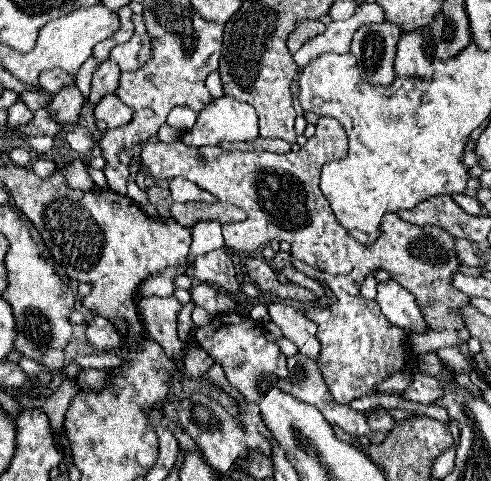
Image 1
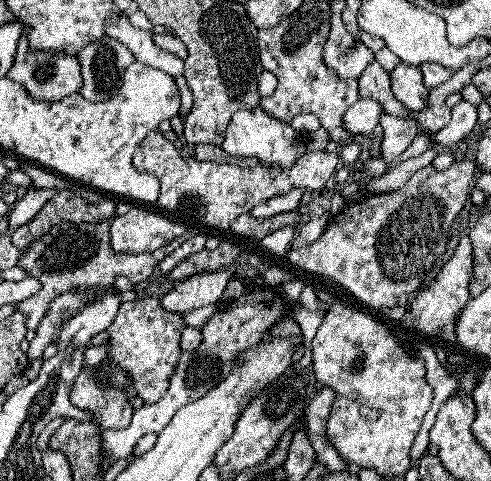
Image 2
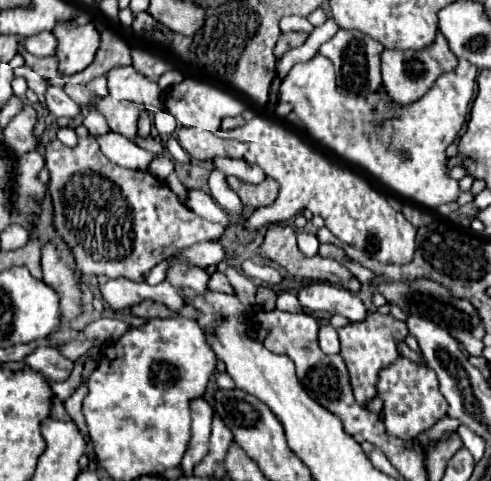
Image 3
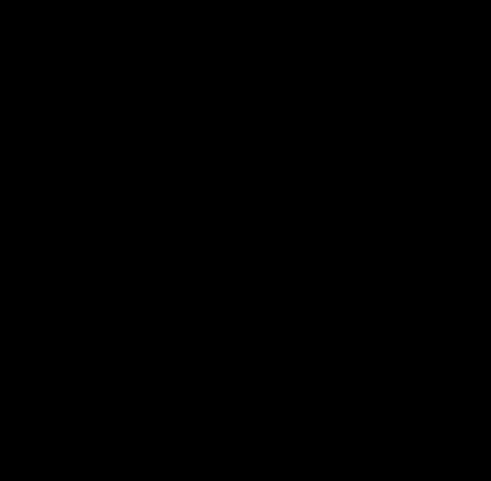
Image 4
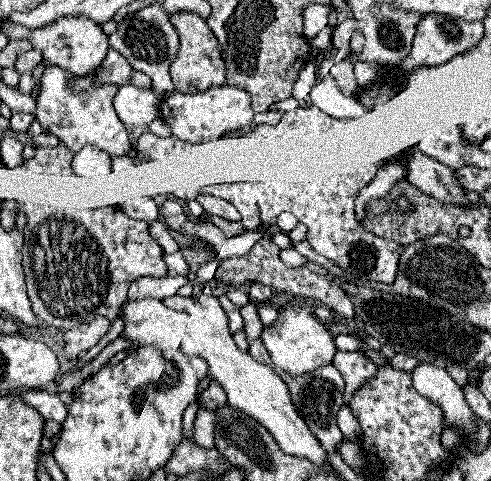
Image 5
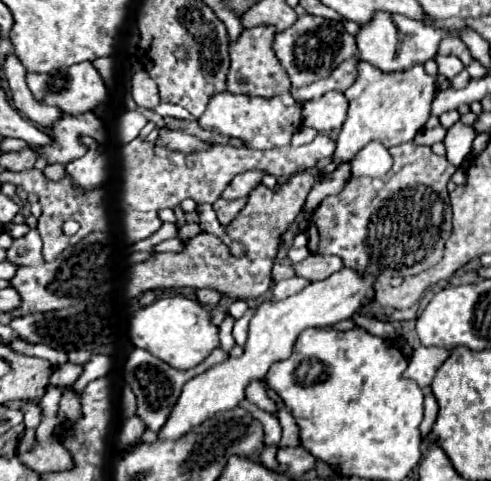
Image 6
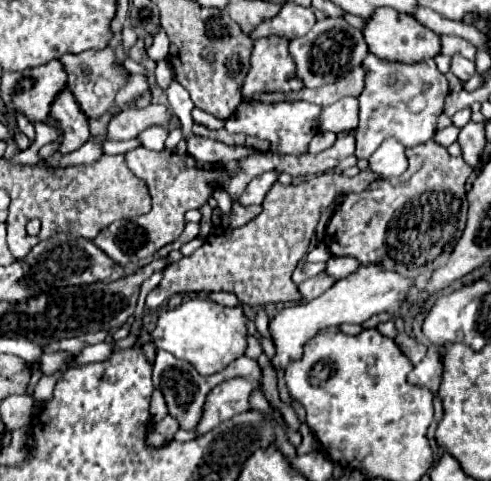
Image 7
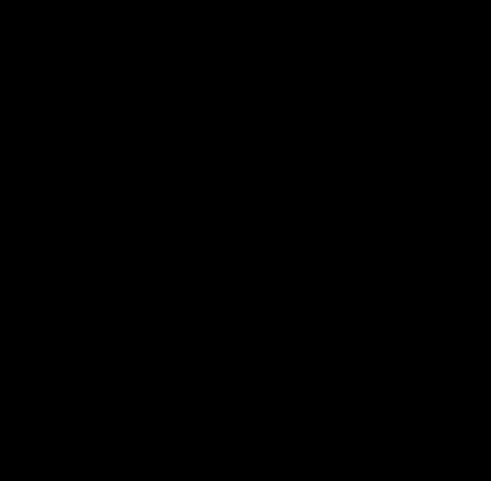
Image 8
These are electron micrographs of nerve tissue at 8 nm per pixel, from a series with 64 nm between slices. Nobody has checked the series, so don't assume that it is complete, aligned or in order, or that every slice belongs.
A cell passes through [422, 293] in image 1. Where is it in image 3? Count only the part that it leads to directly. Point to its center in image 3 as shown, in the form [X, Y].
[456, 256]

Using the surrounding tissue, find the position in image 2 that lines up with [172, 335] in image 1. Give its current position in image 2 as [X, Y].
[319, 306]

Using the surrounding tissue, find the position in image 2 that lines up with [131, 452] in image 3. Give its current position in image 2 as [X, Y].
[385, 442]

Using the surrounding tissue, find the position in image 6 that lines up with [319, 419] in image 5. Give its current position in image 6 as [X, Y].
[154, 405]

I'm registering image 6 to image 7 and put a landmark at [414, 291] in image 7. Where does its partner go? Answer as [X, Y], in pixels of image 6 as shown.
[401, 289]

